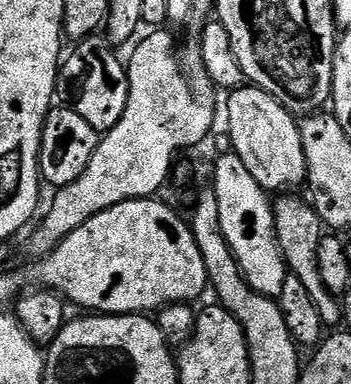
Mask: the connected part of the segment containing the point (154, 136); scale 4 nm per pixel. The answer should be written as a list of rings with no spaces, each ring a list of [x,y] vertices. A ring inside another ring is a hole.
[[[149,32],[145,39],[132,47],[133,55],[127,58],[129,71],[129,95],[127,108],[123,108],[123,117],[119,124],[103,135],[101,143],[95,148],[95,156],[91,156],[91,164],[69,186],[60,187],[41,222],[41,227],[29,238],[29,250],[34,259],[46,258],[55,247],[75,228],[79,228],[91,216],[111,208],[115,204],[123,204],[127,200],[152,198],[160,195],[161,185],[168,183],[180,150],[189,150],[197,146],[213,130],[213,109],[217,102],[213,99],[215,90],[208,81],[201,80],[197,87],[189,83],[185,70],[181,67],[181,58],[173,51],[173,38],[165,32]]]

